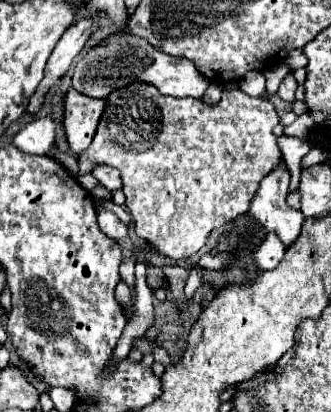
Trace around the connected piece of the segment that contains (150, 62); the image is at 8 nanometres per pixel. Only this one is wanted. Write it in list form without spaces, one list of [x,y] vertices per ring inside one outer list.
[[[126,33],[124,37],[116,37],[102,47],[90,49],[82,57],[82,61],[78,61],[74,65],[72,87],[84,95],[102,99],[112,89],[124,87],[130,81],[150,83],[150,85],[158,87],[160,93],[164,93],[164,95],[196,97],[196,99],[200,99],[210,87],[210,81],[206,81],[206,77],[202,77],[202,73],[198,73],[198,69],[194,69],[194,63],[190,63],[186,59],[170,57],[170,55],[154,49],[148,41],[134,37],[132,33]]]

